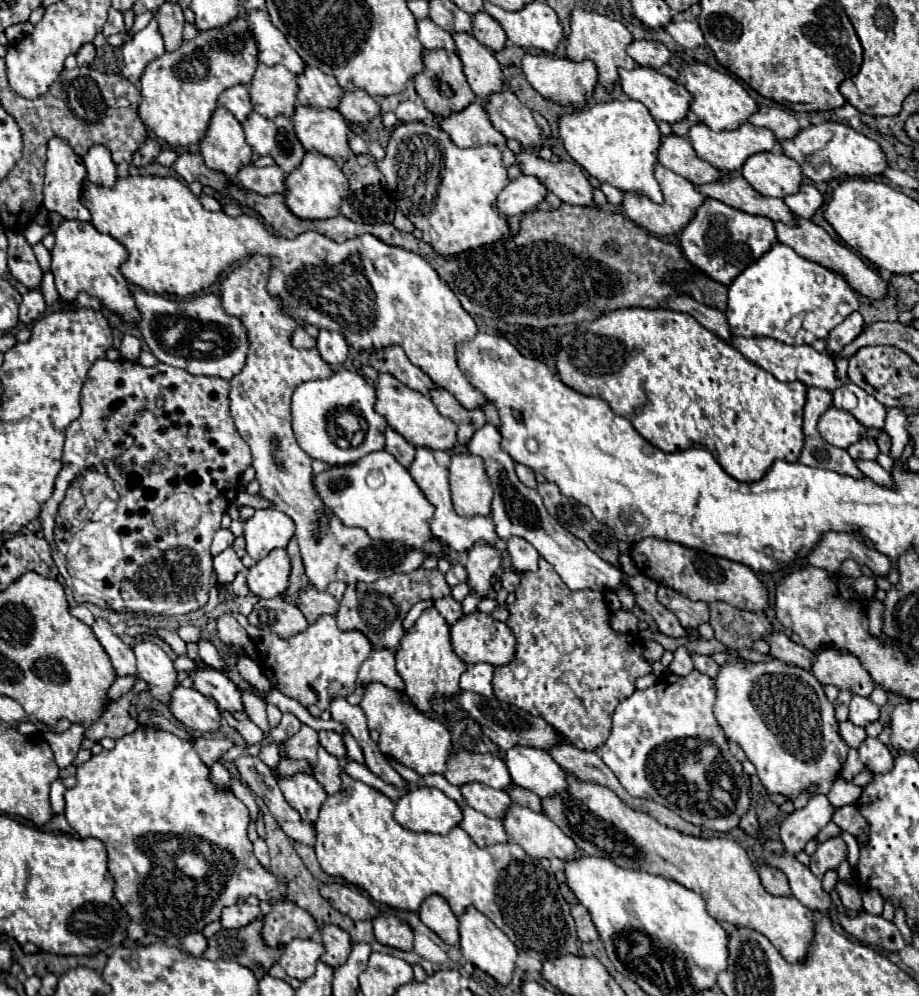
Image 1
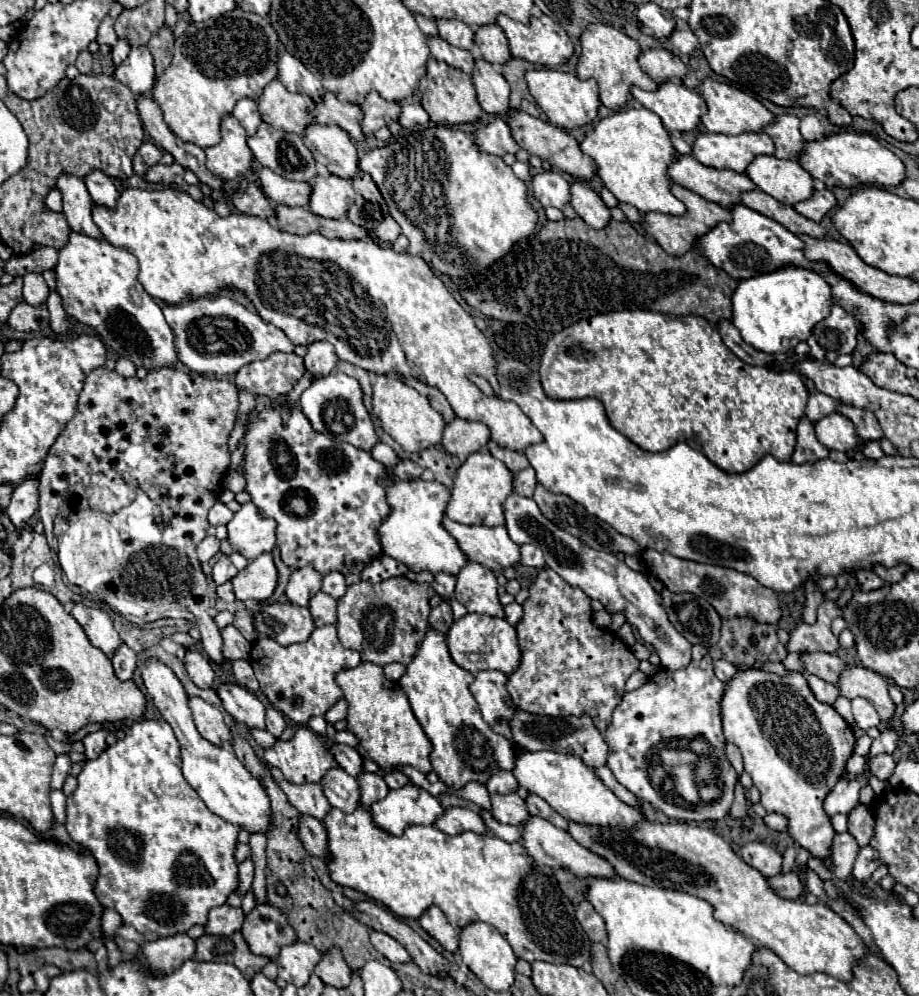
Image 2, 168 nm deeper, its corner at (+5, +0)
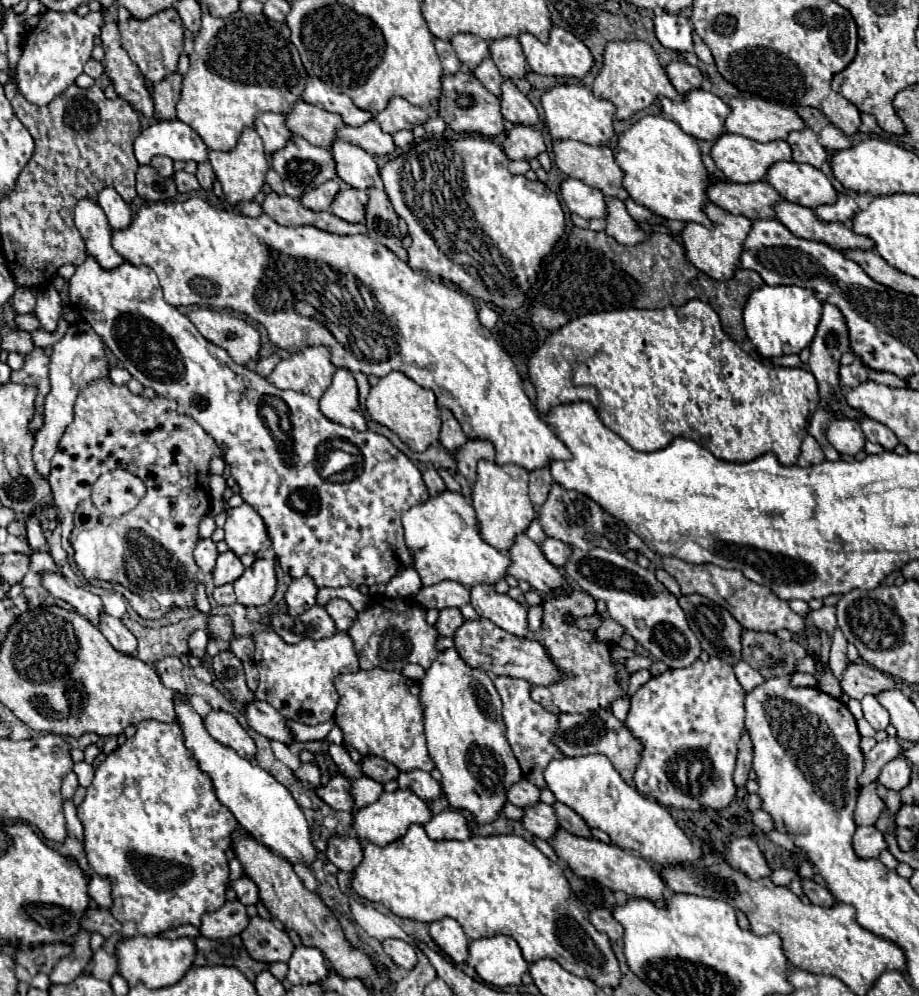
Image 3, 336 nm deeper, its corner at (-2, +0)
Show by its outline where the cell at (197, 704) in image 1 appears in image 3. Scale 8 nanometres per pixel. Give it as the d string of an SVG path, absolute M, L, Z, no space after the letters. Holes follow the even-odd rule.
M210 712L204 718L204 726L208 730L208 734L220 742L222 746L234 748L236 754L240 754L246 760L254 760L256 756L256 744L254 740L246 734L246 730L238 724L238 720L228 714L228 712Z

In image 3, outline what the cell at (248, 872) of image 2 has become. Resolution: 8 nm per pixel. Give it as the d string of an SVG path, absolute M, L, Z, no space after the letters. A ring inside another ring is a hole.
M240 878L234 882L234 890L238 894L238 900L244 904L244 906L250 906L250 904L256 904L258 902L258 890L256 890L256 884L250 880L250 878Z

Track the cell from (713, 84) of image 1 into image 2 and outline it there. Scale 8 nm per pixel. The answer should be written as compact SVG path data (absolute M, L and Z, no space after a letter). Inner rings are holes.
M705 78L699 86L699 94L707 104L707 114L701 116L701 122L709 132L717 132L717 134L761 132L761 126L765 126L765 122L773 122L773 114L757 98L741 92L739 88L727 82Z

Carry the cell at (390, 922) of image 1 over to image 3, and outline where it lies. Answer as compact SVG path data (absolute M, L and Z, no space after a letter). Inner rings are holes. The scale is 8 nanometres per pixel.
M384 940L382 946L384 946L384 952L392 958L392 962L396 966L406 968L406 970L412 970L416 966L416 952L408 942L404 942L404 940Z

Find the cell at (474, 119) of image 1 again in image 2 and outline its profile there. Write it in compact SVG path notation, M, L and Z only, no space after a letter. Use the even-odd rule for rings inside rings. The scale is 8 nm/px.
M495 116L489 124L479 128L477 132L473 132L473 136L475 136L475 146L479 152L483 150L487 154L503 156L507 152L515 154L519 150L517 142L511 138L507 122L501 116Z

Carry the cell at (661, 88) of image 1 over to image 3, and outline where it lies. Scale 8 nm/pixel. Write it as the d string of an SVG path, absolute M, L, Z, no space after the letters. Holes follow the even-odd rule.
M704 90L688 92L684 102L662 98L662 110L664 116L674 120L686 134L710 142L724 134L724 120L730 114L730 106L722 98Z

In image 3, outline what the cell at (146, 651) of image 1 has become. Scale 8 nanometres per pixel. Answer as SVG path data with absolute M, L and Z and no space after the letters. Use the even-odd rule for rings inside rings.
M188 696L176 698L176 712L178 712L178 724L186 736L186 746L192 750L200 768L206 774L210 774L218 800L234 814L238 824L246 832L250 832L252 838L256 838L260 844L268 846L274 854L280 854L292 864L310 866L316 860L316 848L312 844L310 826L300 806L292 798L290 790L286 790L274 776L270 776L258 764L252 764L250 760L240 758L232 748L218 744L206 732L204 722L190 706Z

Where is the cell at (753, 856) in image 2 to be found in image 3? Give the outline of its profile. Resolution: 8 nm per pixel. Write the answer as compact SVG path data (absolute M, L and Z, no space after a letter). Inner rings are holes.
M750 838L730 840L728 846L726 846L726 852L724 852L724 858L734 870L746 874L752 880L766 878L766 876L772 874L772 870L768 868L762 852L758 850L758 844Z

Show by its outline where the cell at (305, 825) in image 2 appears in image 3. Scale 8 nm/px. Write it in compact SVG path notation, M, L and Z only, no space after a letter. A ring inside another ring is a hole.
M332 838L328 842L328 850L326 850L326 856L328 860L338 868L338 870L344 870L344 872L354 872L356 866L362 862L362 844L358 844L356 838Z

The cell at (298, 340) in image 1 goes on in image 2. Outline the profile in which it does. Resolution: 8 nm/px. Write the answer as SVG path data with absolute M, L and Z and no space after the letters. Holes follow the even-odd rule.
M205 296L177 306L165 304L161 312L175 334L177 358L197 374L229 376L249 362L265 360L271 352L295 350L295 344L283 330L267 324L257 312L247 310L227 296Z

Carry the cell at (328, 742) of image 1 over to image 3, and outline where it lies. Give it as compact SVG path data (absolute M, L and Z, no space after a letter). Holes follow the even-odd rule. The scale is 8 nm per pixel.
M366 756L366 758L362 760L360 768L362 768L362 772L364 772L368 778L372 778L372 780L376 780L376 782L382 782L382 784L386 784L386 782L390 782L390 780L396 780L398 774L400 774L400 770L398 770L394 764L386 762L386 760L382 760L382 758L376 758L376 756Z

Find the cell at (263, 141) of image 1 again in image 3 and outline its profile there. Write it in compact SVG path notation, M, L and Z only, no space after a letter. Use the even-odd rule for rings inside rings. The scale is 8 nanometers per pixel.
M294 136L284 150L272 154L272 168L284 180L284 192L300 198L320 184L336 178L336 162L332 154L320 146L312 146L300 136Z

